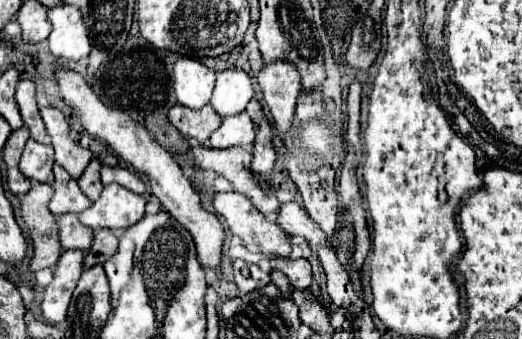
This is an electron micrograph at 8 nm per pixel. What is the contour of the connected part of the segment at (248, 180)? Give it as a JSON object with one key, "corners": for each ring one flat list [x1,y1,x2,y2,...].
{"corners":[[192,145,188,155,194,161,194,167,198,169,210,169,222,177,226,177,232,185,234,191,246,195,252,205,260,211,260,213,272,213,278,211,278,199,276,197,268,197,268,185,256,179,254,173,250,173,250,157,252,153,242,149,242,147,234,147,234,149,208,149,202,145]]}

